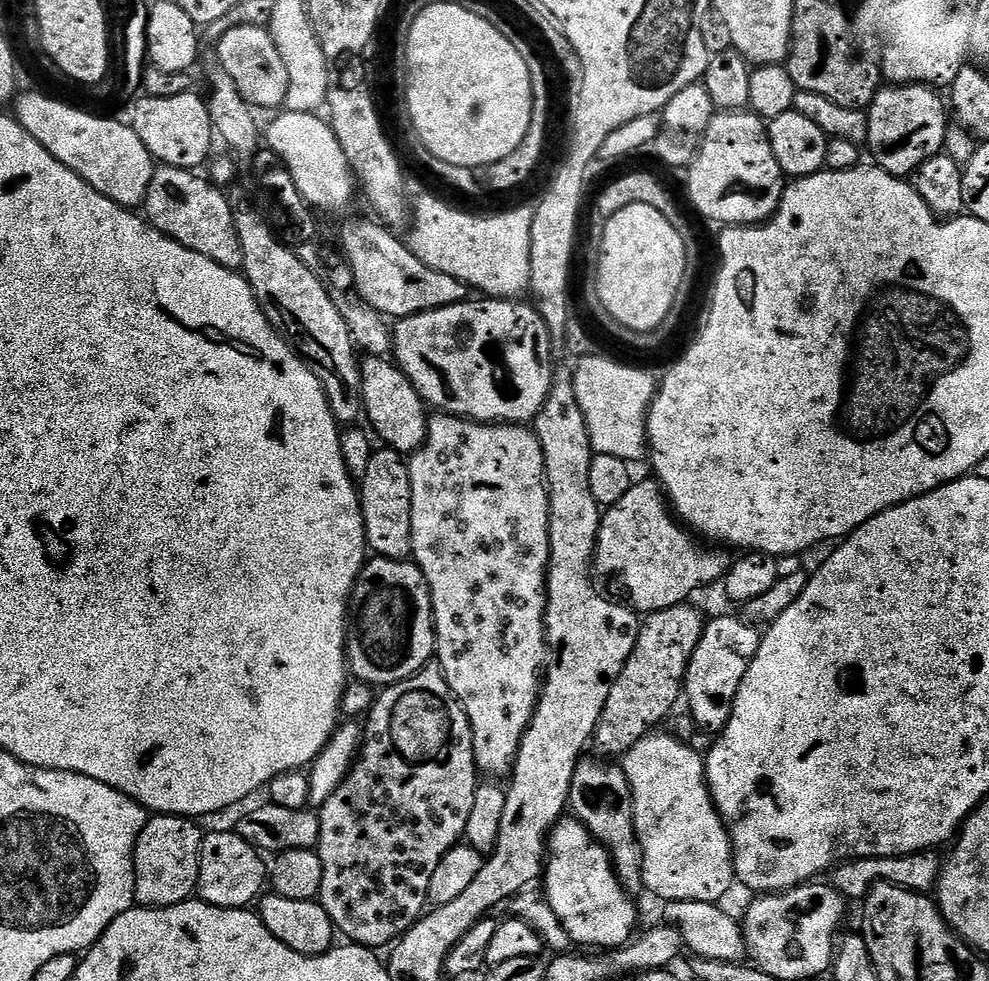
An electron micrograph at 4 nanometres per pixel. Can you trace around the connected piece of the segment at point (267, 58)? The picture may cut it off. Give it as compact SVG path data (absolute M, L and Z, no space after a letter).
M240 25L237 28L228 28L225 33L220 40L219 67L230 74L242 98L253 109L279 109L288 99L290 78L286 74L286 62L282 62L282 54L278 54L278 46L274 46L271 32L267 27Z

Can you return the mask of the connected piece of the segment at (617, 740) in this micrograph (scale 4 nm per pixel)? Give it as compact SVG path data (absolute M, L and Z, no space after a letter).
M685 602L643 617L634 650L610 686L610 698L606 698L606 706L598 718L594 748L596 744L601 757L623 757L642 737L655 729L652 727L659 720L666 719L676 699L681 699L684 675L706 623L706 616L692 606Z

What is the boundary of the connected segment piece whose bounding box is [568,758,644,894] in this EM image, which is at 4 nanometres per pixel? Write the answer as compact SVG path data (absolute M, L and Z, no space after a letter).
M582 758L576 764L568 795L570 812L575 819L581 820L588 827L589 834L608 851L608 857L612 859L612 869L625 892L636 894L636 891L644 888L644 855L640 849L640 839L636 836L630 782L623 767L616 765L615 768L612 765L615 763L595 759Z

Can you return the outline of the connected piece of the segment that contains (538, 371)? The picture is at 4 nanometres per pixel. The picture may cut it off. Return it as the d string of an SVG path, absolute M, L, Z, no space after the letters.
M469 298L460 304L397 319L391 329L394 360L429 409L481 422L527 425L535 421L552 385L554 338L531 303L515 299Z

